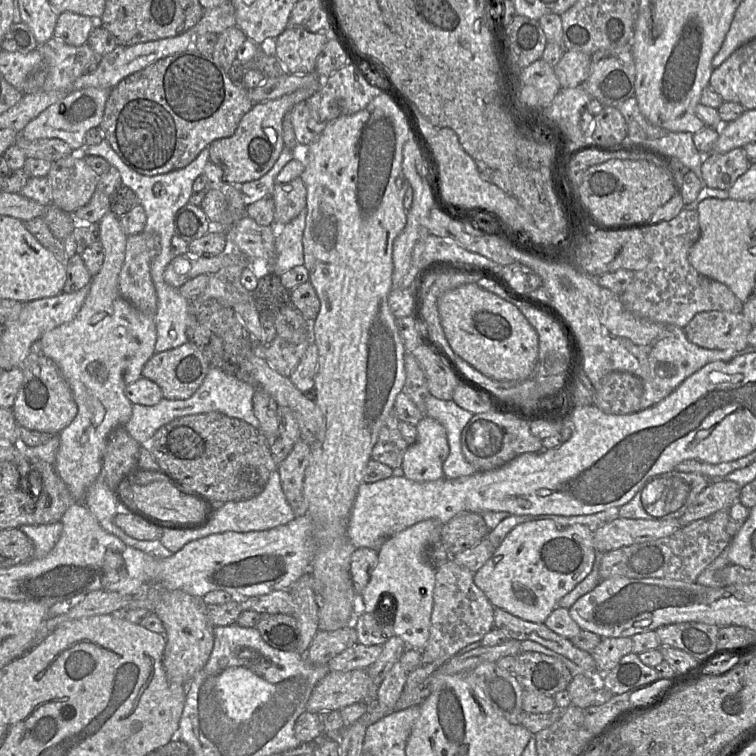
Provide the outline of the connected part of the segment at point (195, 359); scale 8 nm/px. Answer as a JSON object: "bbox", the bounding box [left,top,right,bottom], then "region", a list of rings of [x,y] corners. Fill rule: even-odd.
{"bbox":[142,342,209,400],"region":[[[187,342],[177,348],[155,353],[144,365],[142,375],[161,388],[163,398],[185,400],[190,398],[200,387],[209,366],[204,355],[192,343]]]}

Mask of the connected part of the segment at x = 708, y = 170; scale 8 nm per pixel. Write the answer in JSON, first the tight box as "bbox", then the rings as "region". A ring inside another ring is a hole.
{"bbox":[701,148,752,190],"region":[[[736,148],[727,153],[710,152],[704,154],[701,176],[704,186],[729,190],[743,175],[752,162],[744,148]]]}

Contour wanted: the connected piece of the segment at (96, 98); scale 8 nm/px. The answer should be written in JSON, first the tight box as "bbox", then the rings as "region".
{"bbox":[20,87,110,153],"region":[[[93,87],[71,91],[32,119],[20,136],[27,140],[57,138],[66,142],[74,153],[79,153],[85,147],[86,132],[91,128],[99,127],[109,93],[110,89]]]}

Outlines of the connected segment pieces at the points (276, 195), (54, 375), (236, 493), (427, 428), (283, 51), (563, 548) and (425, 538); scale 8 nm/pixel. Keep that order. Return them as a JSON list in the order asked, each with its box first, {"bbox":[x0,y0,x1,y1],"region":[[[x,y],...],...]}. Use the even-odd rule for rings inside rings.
[{"bbox":[272,177,306,226],"region":[[[300,177],[287,183],[275,184],[272,196],[276,226],[289,223],[306,207],[306,186]]]},{"bbox":[12,350,78,434],"region":[[[33,350],[23,363],[23,382],[12,407],[17,423],[28,429],[59,434],[78,413],[72,390],[57,365],[38,350]]]},{"bbox":[148,412,277,505],"region":[[[208,412],[171,421],[156,431],[148,445],[162,472],[171,481],[183,490],[196,491],[219,505],[250,499],[264,490],[271,473],[277,468],[270,451],[270,442],[260,429],[243,420],[219,412]]]},{"bbox":[401,416,449,482],"region":[[[423,416],[416,425],[417,439],[408,446],[401,470],[414,482],[431,482],[444,477],[443,464],[449,456],[445,428],[435,419]]]},{"bbox":[276,26,328,75],"region":[[[288,26],[276,38],[276,56],[293,75],[315,71],[319,54],[328,42],[326,33],[312,33],[303,26]]]},{"bbox":[474,519,596,624],"region":[[[550,519],[534,520],[524,522],[515,526],[504,538],[501,544],[496,548],[492,557],[476,572],[474,572],[474,582],[476,586],[486,595],[494,608],[500,608],[508,613],[528,622],[544,624],[545,620],[558,607],[559,601],[577,584],[579,584],[592,570],[596,559],[596,550],[593,547],[593,531],[586,525],[575,523],[568,526],[562,526]]]},{"bbox":[360,519,443,653],"region":[[[434,519],[423,520],[385,540],[377,551],[378,564],[360,595],[365,612],[378,612],[380,618],[393,628],[395,635],[404,641],[406,648],[420,653],[426,647],[430,635],[436,575],[436,568],[429,566],[426,550],[429,545],[441,540],[442,525],[443,523]]]}]

